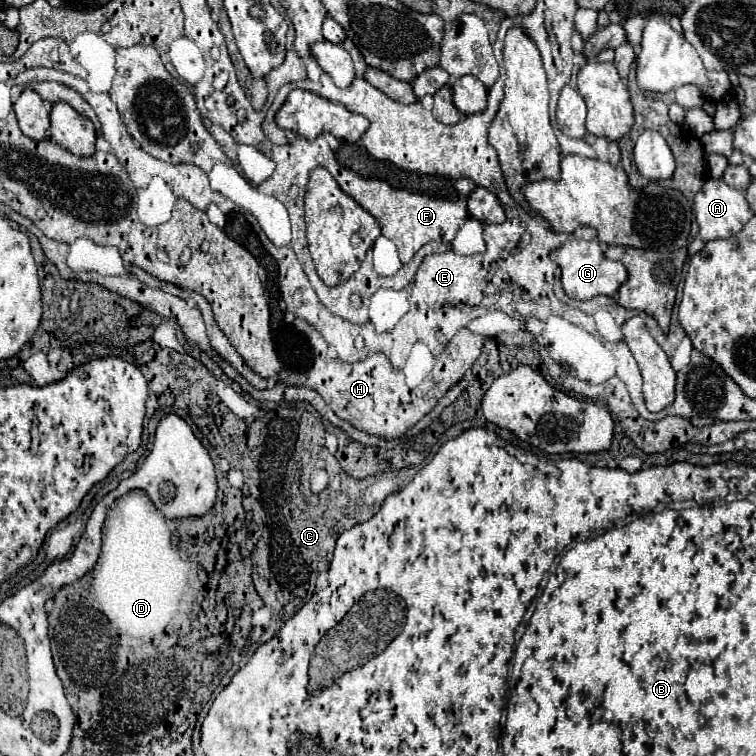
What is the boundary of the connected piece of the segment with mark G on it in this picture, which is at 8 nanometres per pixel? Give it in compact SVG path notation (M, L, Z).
M578 227L574 233L568 235L568 239L562 243L562 247L558 247L556 251L550 253L550 257L554 259L554 263L558 263L562 275L562 287L566 291L568 297L572 299L592 299L596 295L614 295L618 291L618 287L626 281L628 271L624 269L624 265L620 261L612 261L606 259L600 241L596 237L596 229L592 227Z

